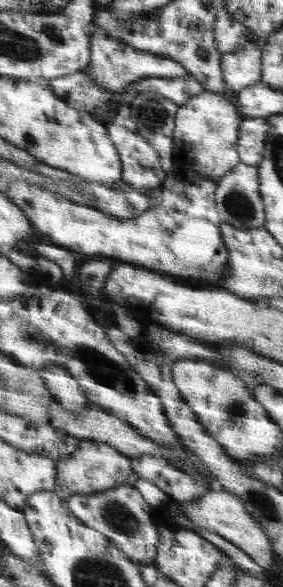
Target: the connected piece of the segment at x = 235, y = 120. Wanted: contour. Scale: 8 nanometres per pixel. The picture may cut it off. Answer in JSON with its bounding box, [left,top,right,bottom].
[174,90,242,184]

